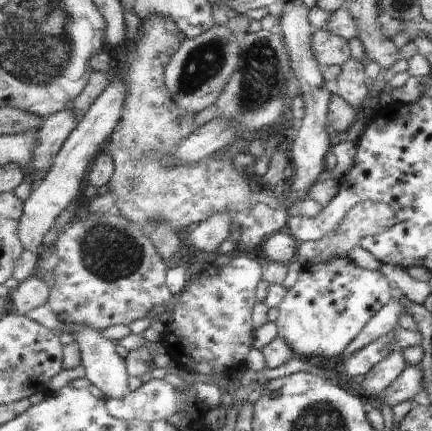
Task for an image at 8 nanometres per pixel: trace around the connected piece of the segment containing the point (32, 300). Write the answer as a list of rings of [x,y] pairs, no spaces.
[[[36,277],[28,279],[20,286],[10,291],[11,301],[21,314],[35,308],[47,305],[52,291],[50,286]]]

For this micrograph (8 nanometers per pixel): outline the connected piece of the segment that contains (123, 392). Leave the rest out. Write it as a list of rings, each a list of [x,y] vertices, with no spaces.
[[[68,325],[82,353],[85,378],[112,399],[127,397],[129,386],[128,363],[115,352],[116,341],[108,340],[91,326]]]

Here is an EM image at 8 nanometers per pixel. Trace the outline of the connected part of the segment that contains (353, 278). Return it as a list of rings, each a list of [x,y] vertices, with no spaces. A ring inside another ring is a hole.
[[[334,257],[303,268],[295,285],[289,289],[289,294],[279,306],[279,316],[275,321],[281,335],[301,358],[315,356],[343,357],[347,346],[365,329],[375,314],[381,311],[393,298],[395,292],[389,288],[390,281],[380,272],[364,270],[353,264],[347,257]]]

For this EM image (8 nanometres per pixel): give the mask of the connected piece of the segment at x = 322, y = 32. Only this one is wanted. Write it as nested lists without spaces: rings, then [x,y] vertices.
[[[320,29],[314,35],[313,45],[317,61],[323,68],[330,65],[343,67],[351,59],[349,40],[331,30]]]

